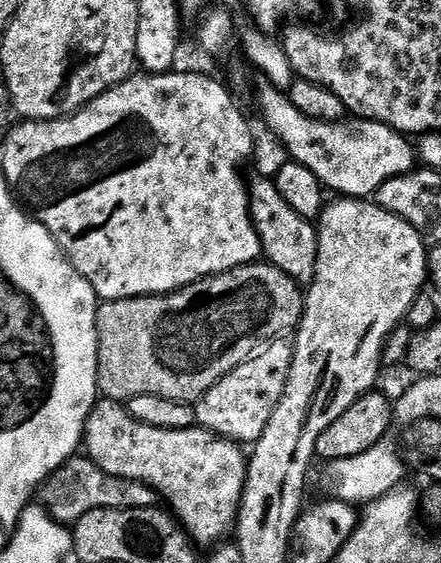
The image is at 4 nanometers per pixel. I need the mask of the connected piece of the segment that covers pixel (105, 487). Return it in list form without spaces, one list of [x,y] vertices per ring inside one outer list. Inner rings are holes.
[[[89,458],[69,460],[63,468],[58,468],[40,489],[40,504],[50,516],[67,526],[77,524],[86,514],[92,514],[92,510],[150,508],[155,507],[157,502],[158,495],[153,488],[135,480],[108,474],[100,470],[100,466],[96,466],[96,462]]]

